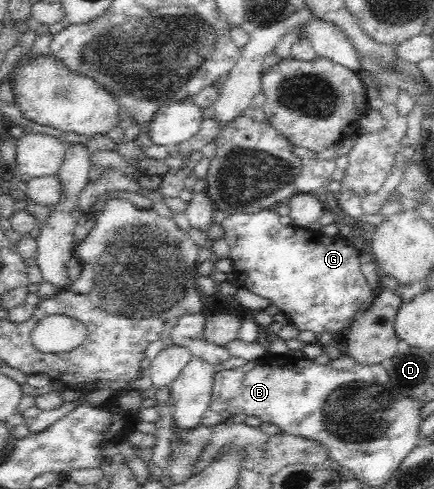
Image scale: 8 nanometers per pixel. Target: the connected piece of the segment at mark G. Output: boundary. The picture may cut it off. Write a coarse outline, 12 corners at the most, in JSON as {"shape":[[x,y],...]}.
{"shape":[[276,210],[221,222],[238,284],[299,332],[376,297],[340,234]]}

